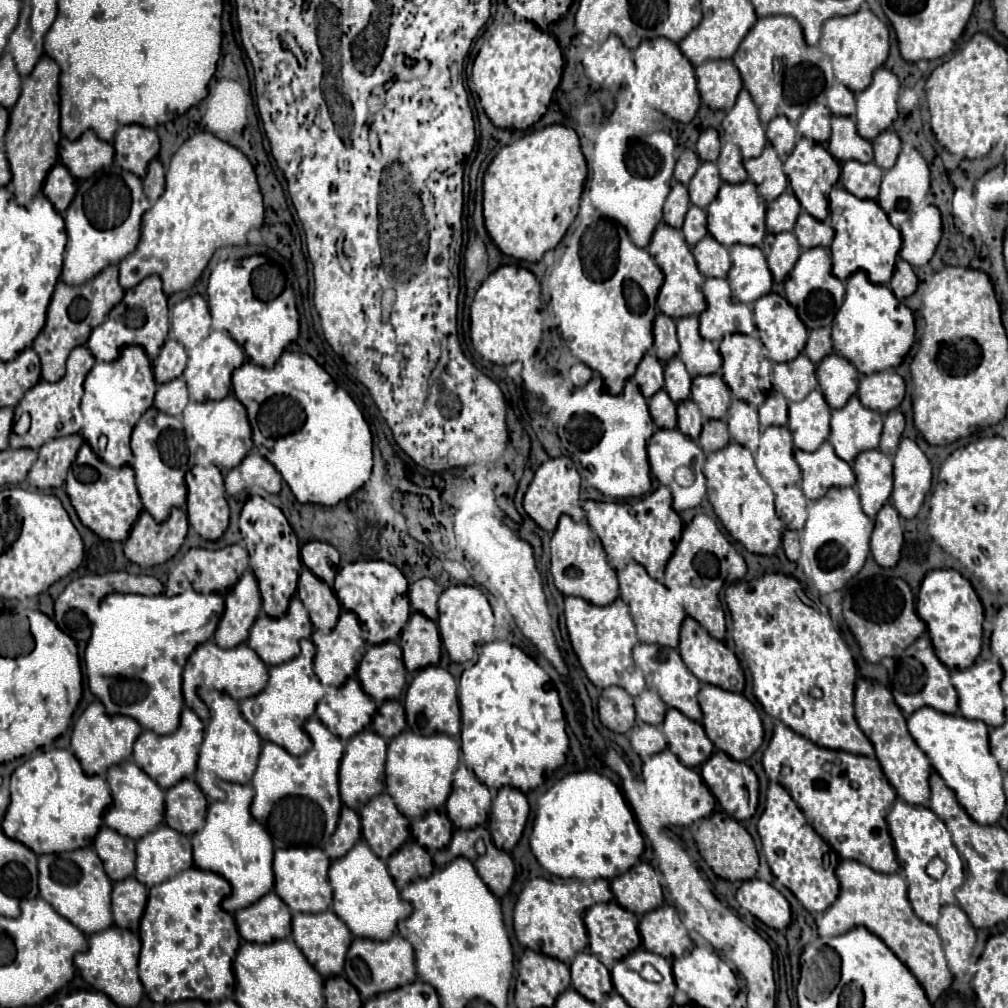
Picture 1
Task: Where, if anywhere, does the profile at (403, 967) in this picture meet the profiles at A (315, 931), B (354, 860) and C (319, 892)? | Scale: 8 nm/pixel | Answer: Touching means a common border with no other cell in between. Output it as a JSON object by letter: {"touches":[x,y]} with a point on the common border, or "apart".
{"A":{"touches":[346,955]},"B":{"touches":[373,939]},"C":"apart"}

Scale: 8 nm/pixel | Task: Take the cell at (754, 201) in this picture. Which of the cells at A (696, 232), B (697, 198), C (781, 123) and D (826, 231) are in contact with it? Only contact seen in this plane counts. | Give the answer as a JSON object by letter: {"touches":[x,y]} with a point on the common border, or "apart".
{"A":{"touches":[706,222]},"B":{"touches":[715,196]},"C":"apart","D":"apart"}

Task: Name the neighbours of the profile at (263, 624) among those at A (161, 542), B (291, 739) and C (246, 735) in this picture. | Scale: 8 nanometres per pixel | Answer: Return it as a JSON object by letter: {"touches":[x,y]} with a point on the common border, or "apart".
{"A":"apart","B":{"touches":[292,657]},"C":"apart"}

